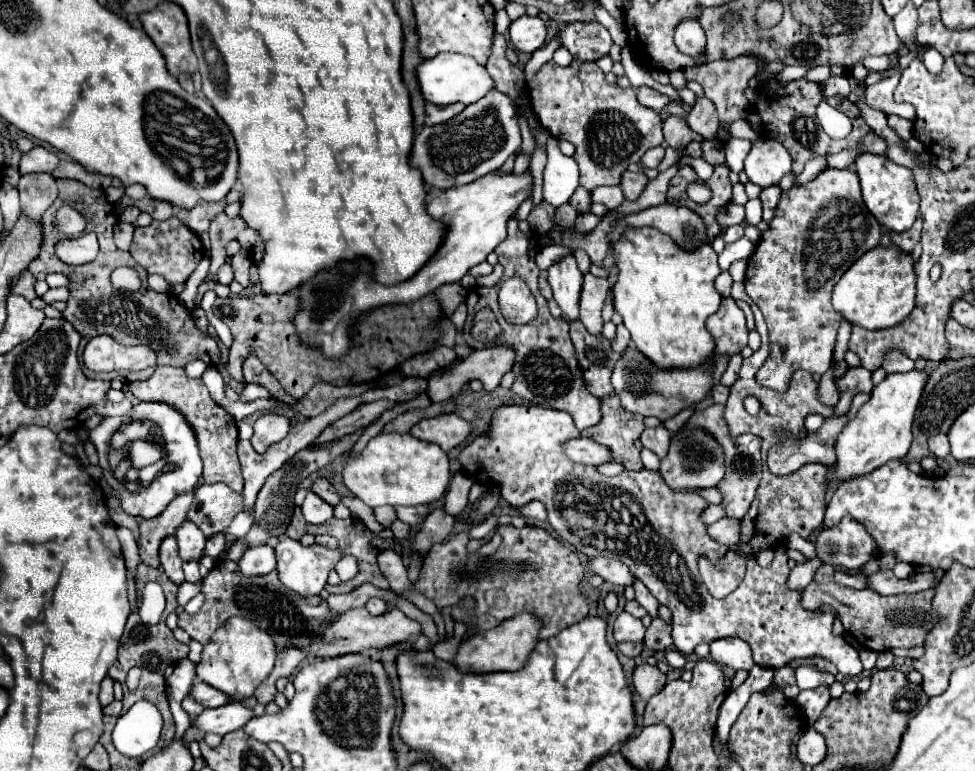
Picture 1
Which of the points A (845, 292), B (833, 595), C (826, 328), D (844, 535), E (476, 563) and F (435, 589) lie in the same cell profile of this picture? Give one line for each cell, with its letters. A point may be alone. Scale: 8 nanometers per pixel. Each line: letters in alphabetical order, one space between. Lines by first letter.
A
B
C
D
E F

